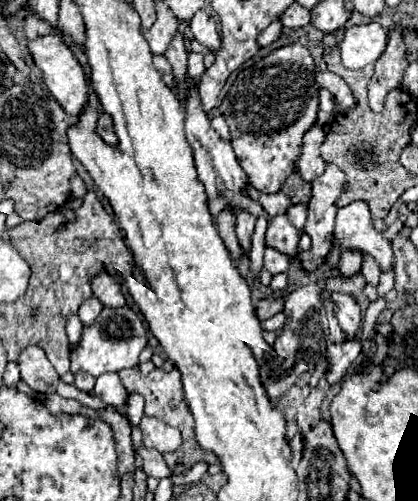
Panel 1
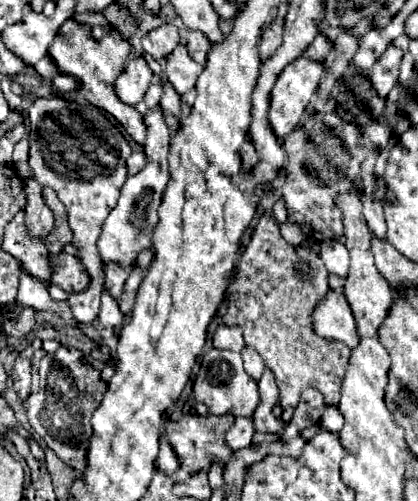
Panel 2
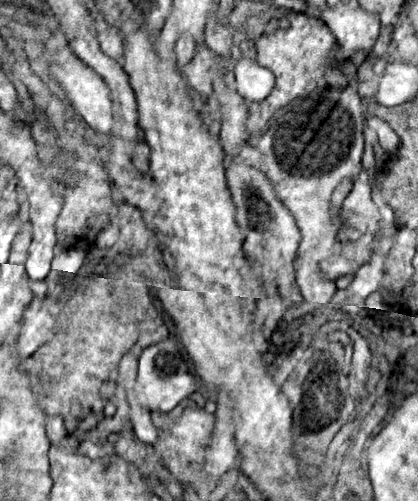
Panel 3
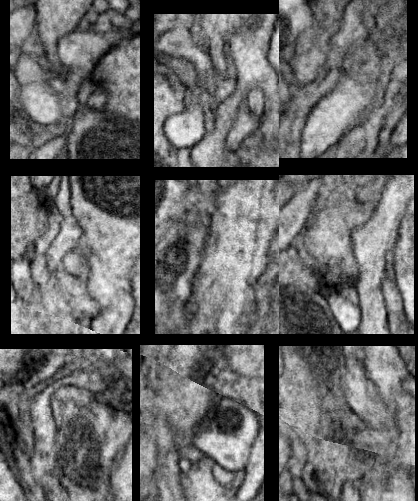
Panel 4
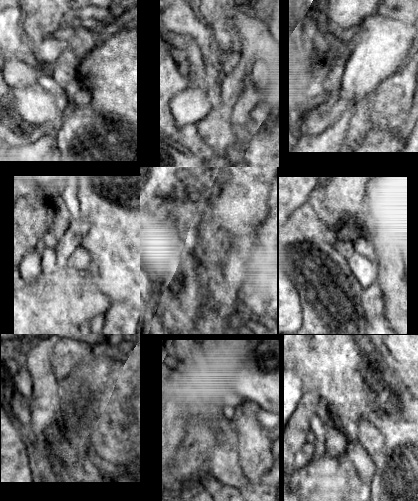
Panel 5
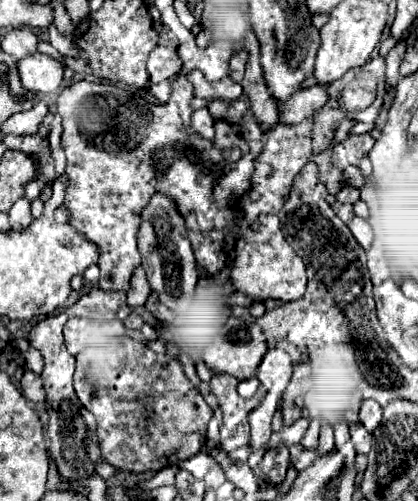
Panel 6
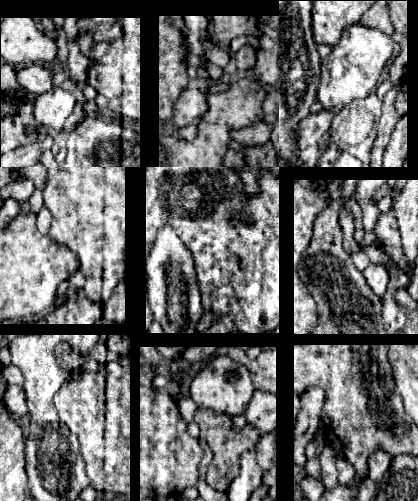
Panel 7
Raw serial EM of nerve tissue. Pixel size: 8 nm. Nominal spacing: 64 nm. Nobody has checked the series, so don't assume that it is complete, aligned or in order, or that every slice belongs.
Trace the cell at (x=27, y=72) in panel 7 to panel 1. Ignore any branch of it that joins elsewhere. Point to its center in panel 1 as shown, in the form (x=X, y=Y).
(x=369, y=1)

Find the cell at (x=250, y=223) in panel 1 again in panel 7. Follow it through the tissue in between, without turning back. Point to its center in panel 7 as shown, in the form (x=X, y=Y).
(x=119, y=307)

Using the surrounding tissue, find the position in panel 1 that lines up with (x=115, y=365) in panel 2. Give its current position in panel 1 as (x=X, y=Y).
(x=253, y=322)

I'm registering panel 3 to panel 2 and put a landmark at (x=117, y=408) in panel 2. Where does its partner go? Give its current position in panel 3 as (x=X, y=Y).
(x=268, y=396)

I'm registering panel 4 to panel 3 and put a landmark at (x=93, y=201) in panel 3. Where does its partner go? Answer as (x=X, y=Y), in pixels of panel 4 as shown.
(x=321, y=247)

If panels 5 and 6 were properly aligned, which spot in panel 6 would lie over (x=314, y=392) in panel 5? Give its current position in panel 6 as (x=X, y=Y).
(x=306, y=366)

